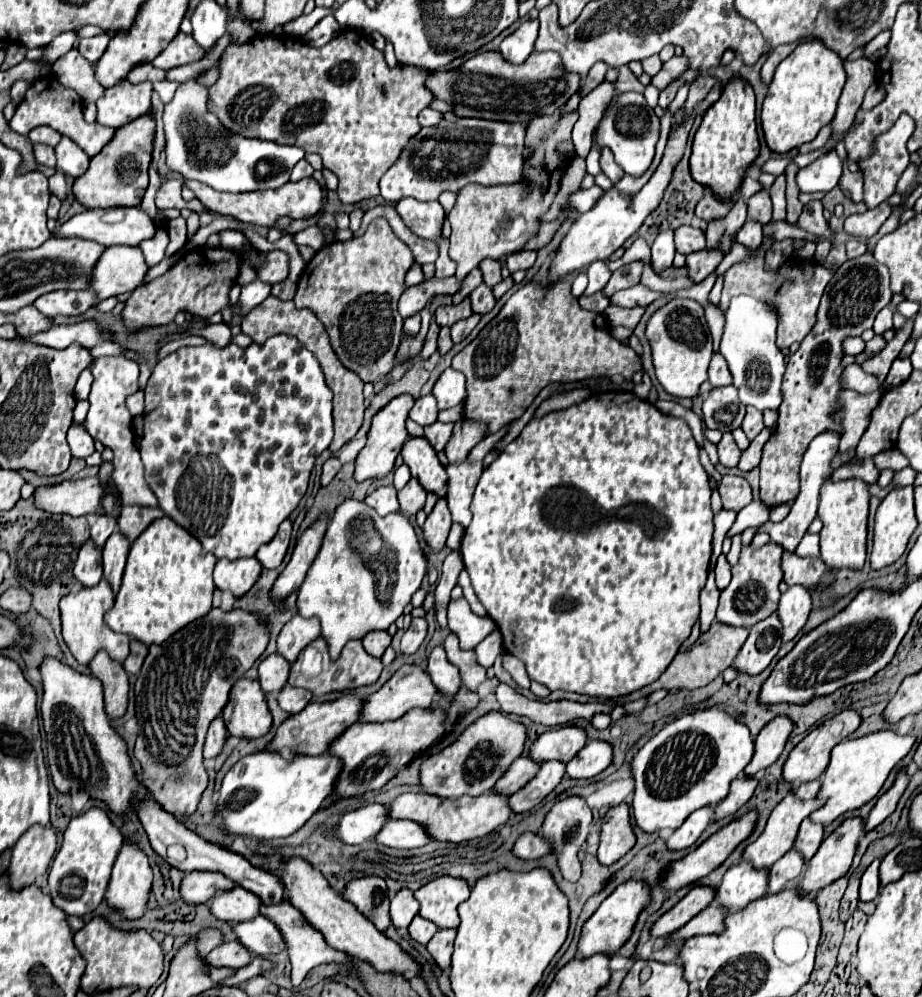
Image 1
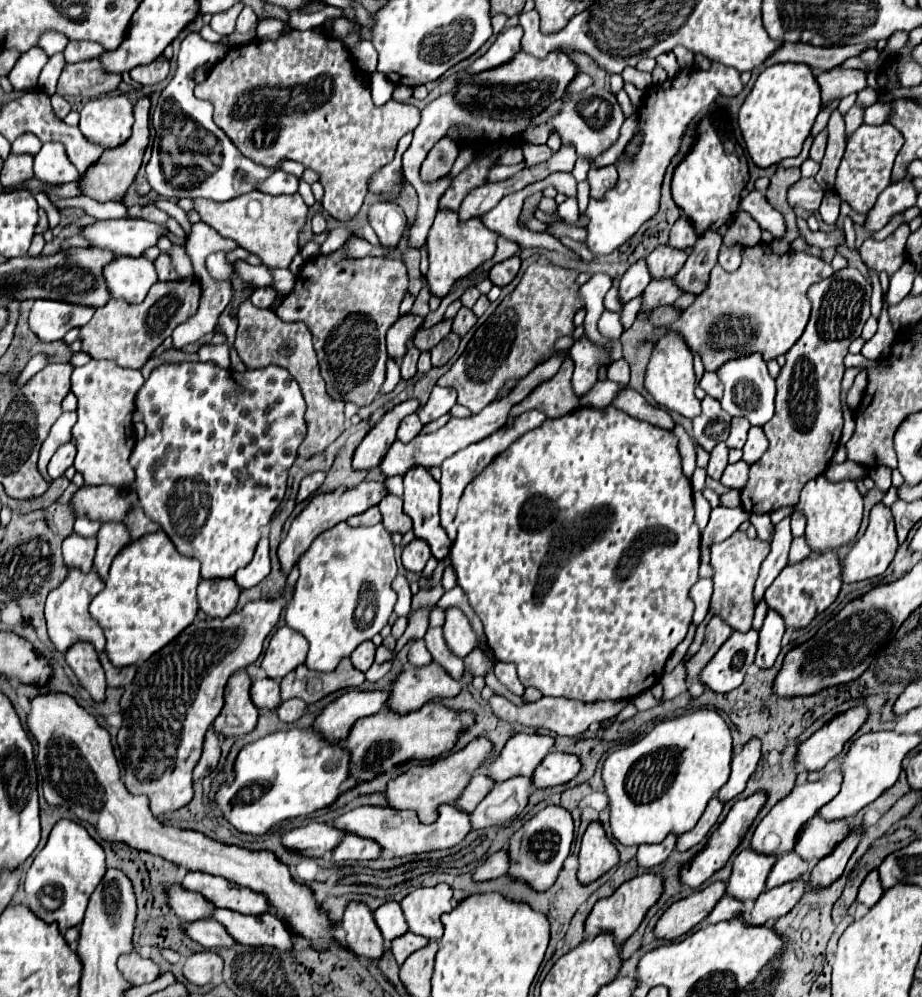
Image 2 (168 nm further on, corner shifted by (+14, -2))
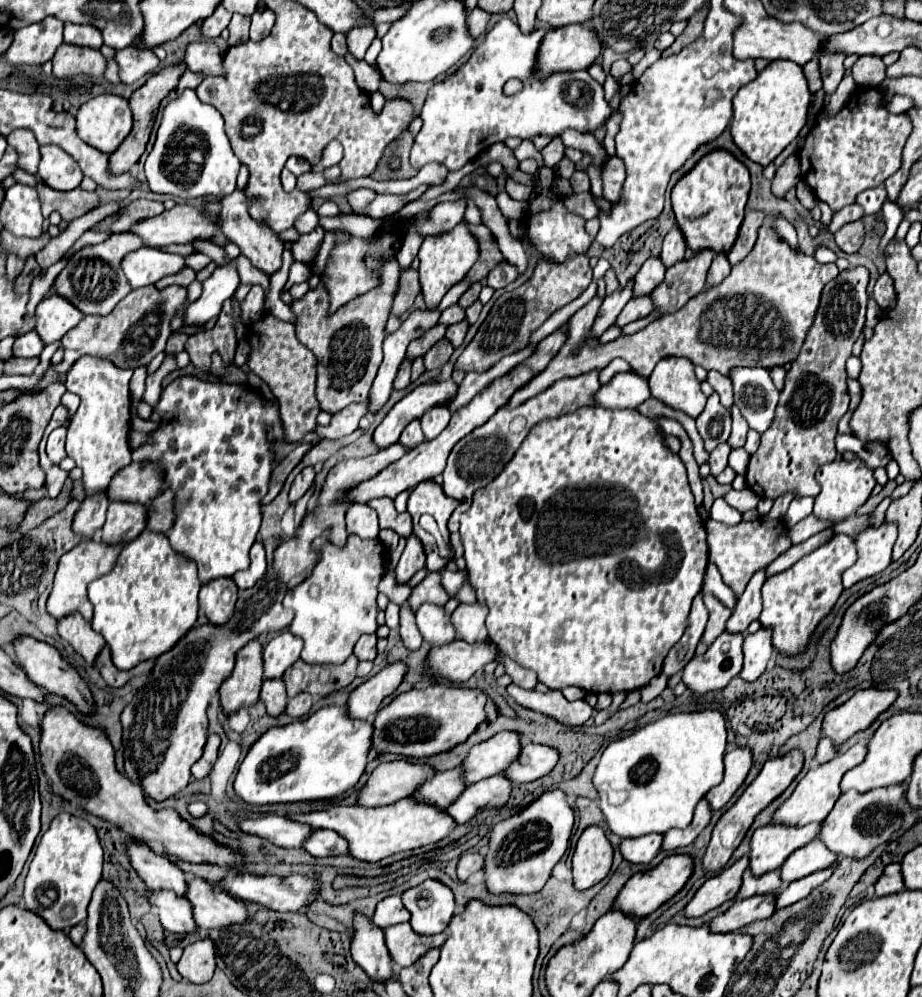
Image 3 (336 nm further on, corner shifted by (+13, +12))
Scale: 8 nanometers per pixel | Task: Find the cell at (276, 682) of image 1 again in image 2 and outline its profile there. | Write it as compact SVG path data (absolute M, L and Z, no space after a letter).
M256 679L252 683L252 701L258 709L278 709L280 701L280 683L274 679Z

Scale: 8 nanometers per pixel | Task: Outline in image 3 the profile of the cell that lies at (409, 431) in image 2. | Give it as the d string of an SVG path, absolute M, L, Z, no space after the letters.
M411 421L411 423L407 425L407 429L401 433L401 439L399 439L399 441L403 441L403 445L405 445L407 449L413 449L413 447L417 447L419 443L423 443L425 437L423 437L423 431L421 431L419 421Z

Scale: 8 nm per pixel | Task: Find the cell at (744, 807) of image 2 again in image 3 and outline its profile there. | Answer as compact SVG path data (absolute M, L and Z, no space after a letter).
M791 751L783 757L775 757L775 759L769 759L761 773L755 777L755 781L743 791L743 795L721 815L721 819L717 821L715 829L713 829L713 835L711 835L711 841L709 841L709 847L705 851L705 857L703 857L703 869L707 873L715 873L715 871L721 871L725 867L725 863L729 861L729 857L733 855L733 851L739 847L741 839L745 837L747 829L751 827L755 815L765 809L775 797L779 797L787 787L789 783L795 779L795 775L801 771L801 765L803 765L803 753L801 751Z

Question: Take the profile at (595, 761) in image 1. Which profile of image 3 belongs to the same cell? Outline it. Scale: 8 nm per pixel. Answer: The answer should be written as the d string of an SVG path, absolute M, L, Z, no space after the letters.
M527 743L523 745L519 759L513 761L505 773L513 783L529 783L551 773L557 761L559 753L555 753L555 749L551 749L549 745Z

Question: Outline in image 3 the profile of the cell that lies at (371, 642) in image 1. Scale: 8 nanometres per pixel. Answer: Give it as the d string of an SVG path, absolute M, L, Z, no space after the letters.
M371 633L371 635L363 635L363 637L357 641L353 653L359 657L359 661L365 661L365 659L373 661L375 655L377 655L375 643L377 643L377 635L375 635L375 633Z

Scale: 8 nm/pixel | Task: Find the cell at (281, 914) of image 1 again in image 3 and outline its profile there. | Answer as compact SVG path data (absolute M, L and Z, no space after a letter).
M189 877L187 899L193 903L193 917L201 929L223 929L227 925L243 923L251 919L247 903L231 897L225 891L217 891L209 881L201 877Z

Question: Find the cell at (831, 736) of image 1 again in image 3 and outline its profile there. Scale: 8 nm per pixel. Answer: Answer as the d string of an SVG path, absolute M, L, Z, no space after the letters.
M873 687L855 691L849 701L831 709L823 717L823 735L831 739L833 745L845 743L857 731L869 727L879 717L879 713L883 713L895 701L895 697L895 691L883 691Z

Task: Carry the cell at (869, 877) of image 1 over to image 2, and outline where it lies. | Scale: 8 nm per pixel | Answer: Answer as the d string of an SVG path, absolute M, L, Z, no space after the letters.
M872 871L872 873L868 873L866 881L862 883L862 887L858 891L858 901L868 905L868 907L874 907L878 903L878 899L882 897L882 893L884 893L884 889L880 885L878 871Z

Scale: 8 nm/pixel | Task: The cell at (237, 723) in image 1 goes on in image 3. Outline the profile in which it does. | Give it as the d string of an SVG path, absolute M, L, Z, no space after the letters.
M251 641L237 653L233 673L219 689L221 709L225 715L237 713L241 707L251 707L259 701L259 689L263 681L263 657L261 643Z

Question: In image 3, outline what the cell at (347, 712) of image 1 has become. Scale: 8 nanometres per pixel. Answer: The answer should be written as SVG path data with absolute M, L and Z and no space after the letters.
M391 663L385 669L381 669L377 675L373 675L371 679L367 679L363 685L353 689L347 699L349 717L371 719L377 713L379 703L399 687L403 675L405 675L405 665Z

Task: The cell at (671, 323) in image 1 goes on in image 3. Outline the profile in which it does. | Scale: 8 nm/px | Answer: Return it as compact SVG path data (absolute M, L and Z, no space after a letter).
M665 357L655 365L649 377L651 395L663 403L697 417L707 397L701 393L699 379L693 373L693 363L685 357Z

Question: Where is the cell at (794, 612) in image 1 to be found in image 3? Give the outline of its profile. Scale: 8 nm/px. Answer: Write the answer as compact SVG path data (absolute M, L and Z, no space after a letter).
M759 629L757 633L747 633L743 643L743 671L741 677L745 681L755 681L767 667L775 647L771 645L771 629Z

